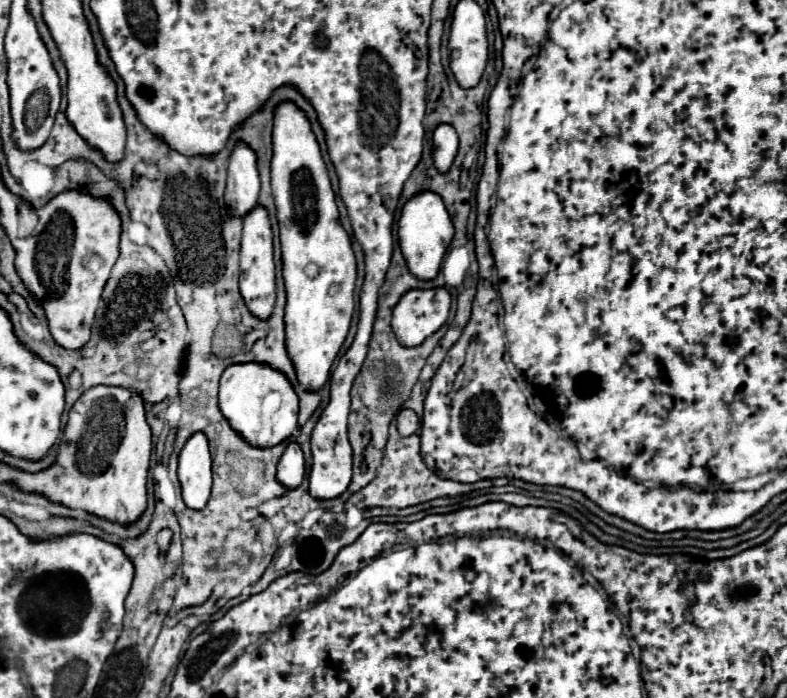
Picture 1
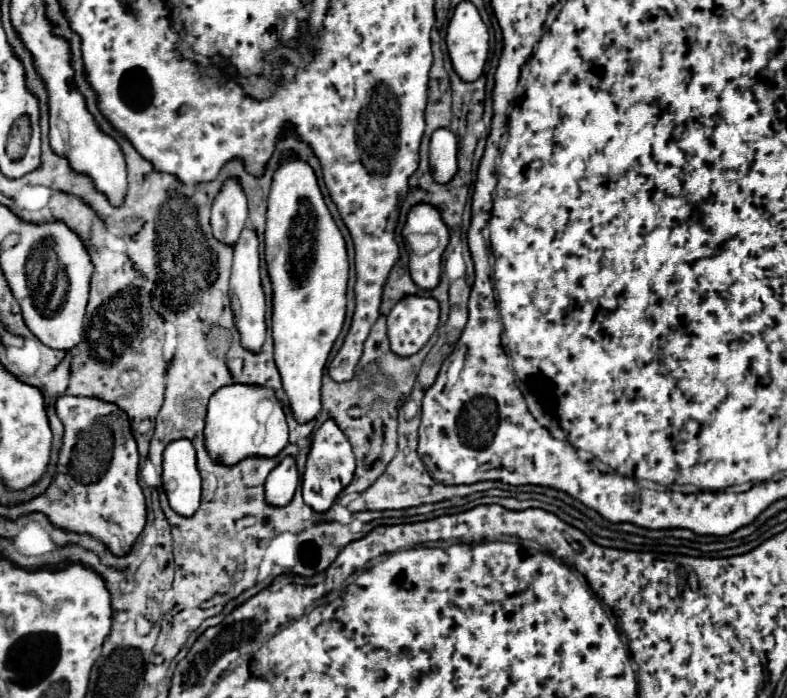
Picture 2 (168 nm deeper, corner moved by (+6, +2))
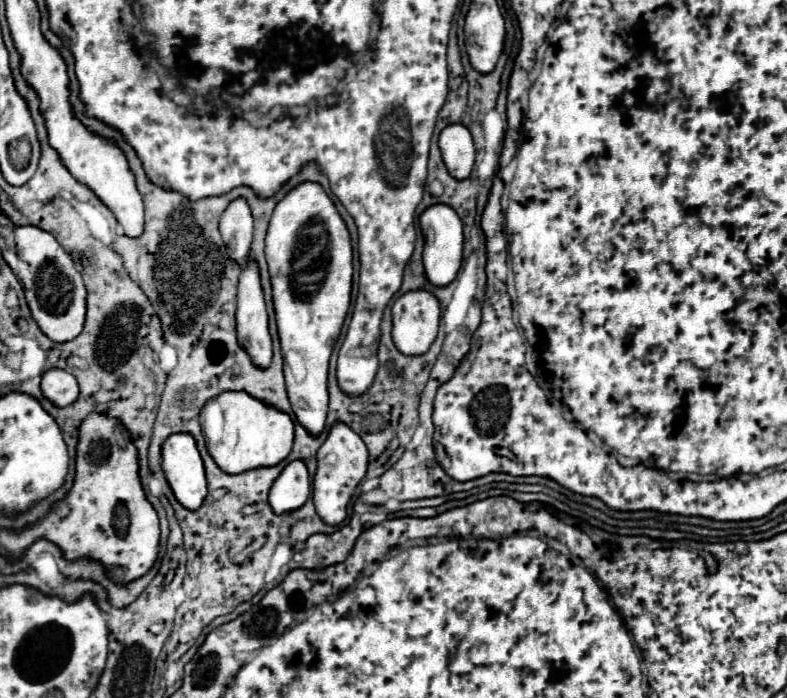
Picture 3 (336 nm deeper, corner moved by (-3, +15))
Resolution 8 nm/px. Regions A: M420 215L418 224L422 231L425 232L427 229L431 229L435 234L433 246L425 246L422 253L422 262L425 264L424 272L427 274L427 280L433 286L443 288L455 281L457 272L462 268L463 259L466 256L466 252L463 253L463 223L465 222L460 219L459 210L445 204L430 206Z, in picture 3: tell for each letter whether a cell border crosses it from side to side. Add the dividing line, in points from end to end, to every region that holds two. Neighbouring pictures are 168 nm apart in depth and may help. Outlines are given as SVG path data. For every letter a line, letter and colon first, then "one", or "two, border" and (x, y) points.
A: one

